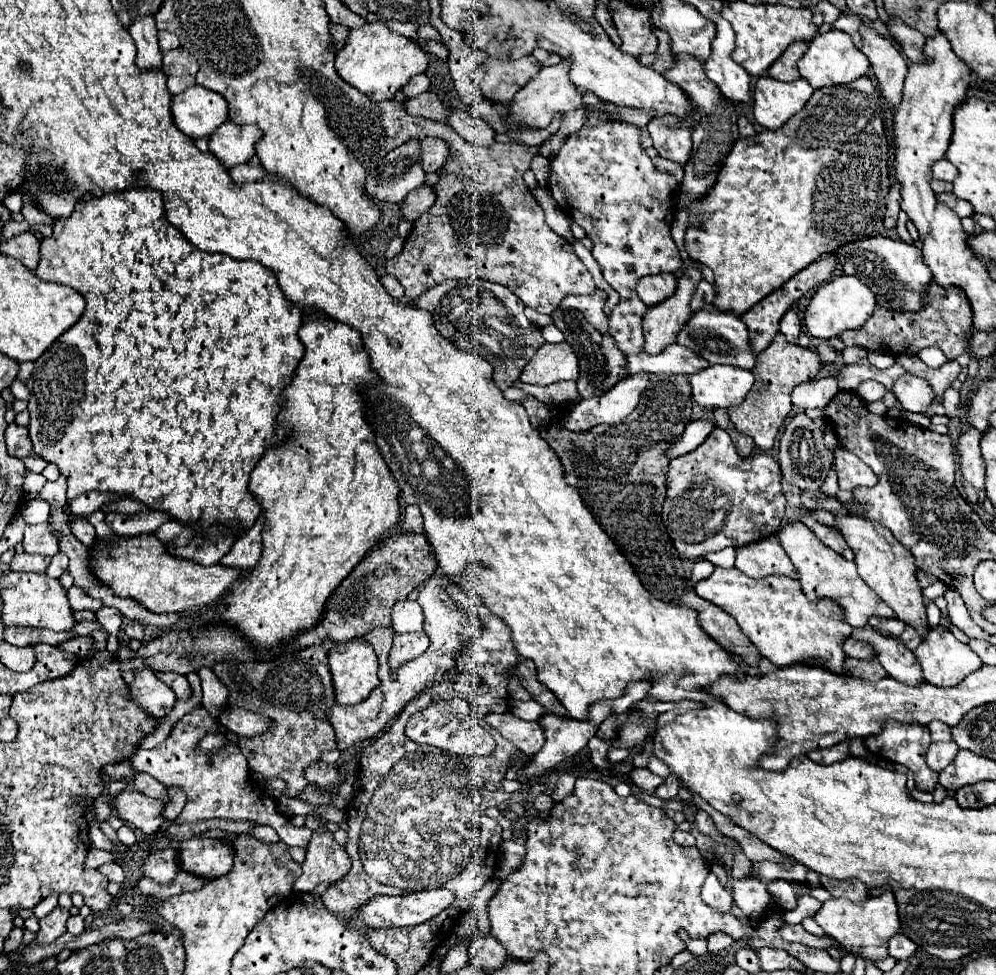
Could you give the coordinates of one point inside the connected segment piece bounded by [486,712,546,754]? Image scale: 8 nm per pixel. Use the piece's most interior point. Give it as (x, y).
(527, 736)

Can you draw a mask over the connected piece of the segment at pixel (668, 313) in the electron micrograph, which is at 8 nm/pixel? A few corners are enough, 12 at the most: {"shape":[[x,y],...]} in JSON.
{"shape":[[686,268],[676,294],[644,314],[644,352],[676,342],[702,274]]}

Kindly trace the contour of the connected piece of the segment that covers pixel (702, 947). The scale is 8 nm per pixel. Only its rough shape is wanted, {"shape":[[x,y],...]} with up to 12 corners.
{"shape":[[684,930],[680,938],[686,942],[686,949],[701,956],[707,952],[706,939],[692,940]]}

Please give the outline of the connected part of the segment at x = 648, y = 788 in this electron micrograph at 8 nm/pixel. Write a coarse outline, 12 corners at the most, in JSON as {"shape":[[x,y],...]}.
{"shape":[[648,768],[630,772],[640,790],[654,792],[664,778],[652,774]]}

